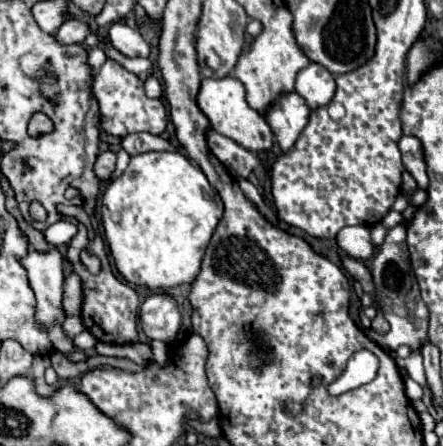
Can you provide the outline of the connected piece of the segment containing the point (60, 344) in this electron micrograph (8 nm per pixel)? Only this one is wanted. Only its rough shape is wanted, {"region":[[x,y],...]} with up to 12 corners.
{"region":[[55,247],[23,259],[37,299],[35,321],[55,351],[73,343],[61,323],[63,255]]}

